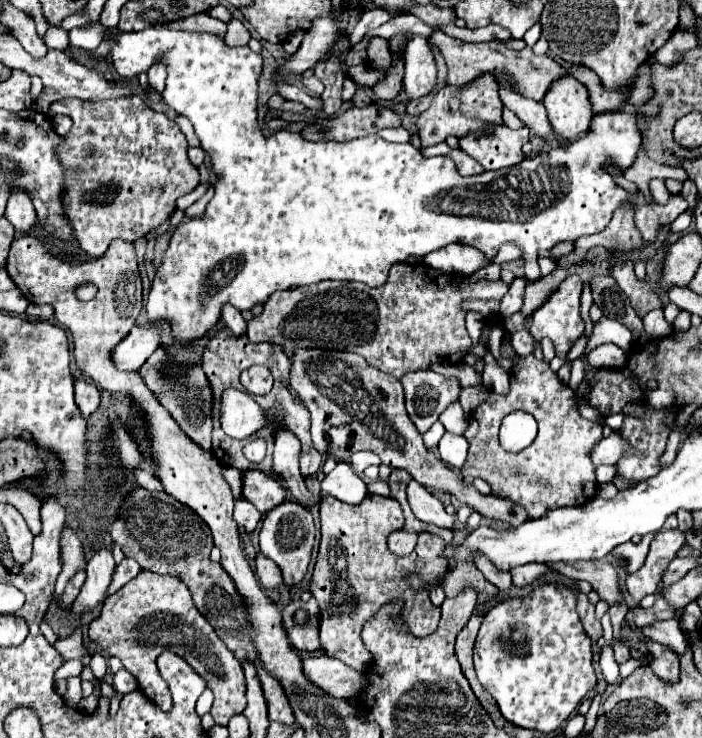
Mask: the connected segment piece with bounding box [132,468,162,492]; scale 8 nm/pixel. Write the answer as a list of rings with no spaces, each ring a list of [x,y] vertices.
[[[138,468],[132,476],[136,478],[136,482],[138,482],[142,488],[148,488],[148,490],[152,490],[152,492],[160,492],[160,490],[162,490],[162,484],[160,484],[150,472],[146,472],[146,470],[140,470],[140,468]]]

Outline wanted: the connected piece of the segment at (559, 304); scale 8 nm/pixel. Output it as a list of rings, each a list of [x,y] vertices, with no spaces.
[[[578,274],[568,276],[558,290],[532,314],[532,326],[530,332],[536,340],[542,338],[550,338],[556,346],[556,354],[558,356],[566,356],[566,352],[570,350],[570,344],[576,342],[582,334],[584,334],[584,320],[580,318],[580,294],[582,294],[582,280]]]

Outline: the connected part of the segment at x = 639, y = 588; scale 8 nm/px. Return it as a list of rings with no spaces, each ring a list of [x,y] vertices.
[[[678,528],[664,530],[654,536],[644,566],[626,578],[626,590],[632,596],[632,606],[640,604],[644,596],[656,592],[664,570],[668,568],[670,560],[676,558],[676,552],[684,542],[686,534]]]

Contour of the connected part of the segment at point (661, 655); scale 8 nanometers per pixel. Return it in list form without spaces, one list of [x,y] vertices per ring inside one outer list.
[[[646,642],[650,654],[654,656],[650,662],[652,672],[662,678],[664,682],[678,682],[680,678],[680,660],[678,654],[672,652],[670,648],[666,648],[664,644],[658,642]]]

